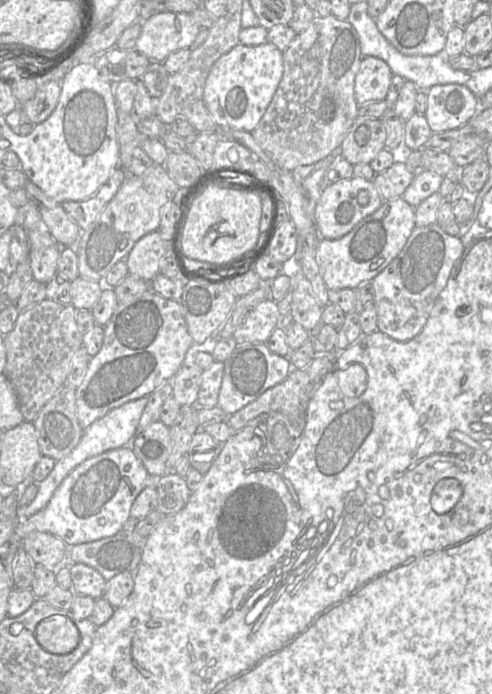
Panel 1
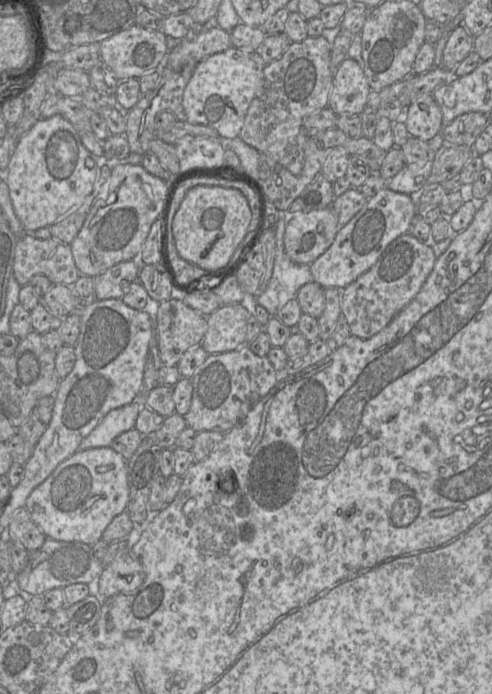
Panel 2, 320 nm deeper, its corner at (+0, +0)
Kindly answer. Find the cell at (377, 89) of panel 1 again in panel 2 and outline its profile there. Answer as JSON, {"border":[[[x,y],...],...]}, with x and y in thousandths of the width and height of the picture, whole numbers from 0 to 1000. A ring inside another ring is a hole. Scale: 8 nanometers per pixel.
{"border":[[[703,82],[679,102],[667,154],[683,166],[734,166],[754,133],[738,98]]]}

